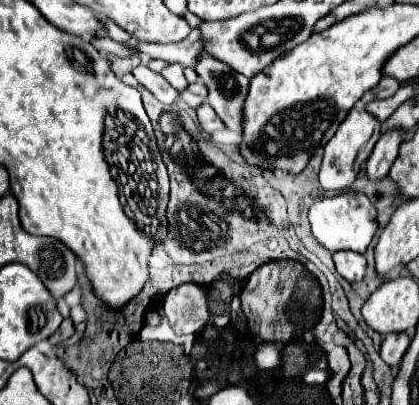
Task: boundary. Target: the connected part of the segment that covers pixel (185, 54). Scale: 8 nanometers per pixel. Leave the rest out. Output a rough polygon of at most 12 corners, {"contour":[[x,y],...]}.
{"contour":[[198,30],[176,44],[134,42],[150,58],[194,68],[206,54]]}

